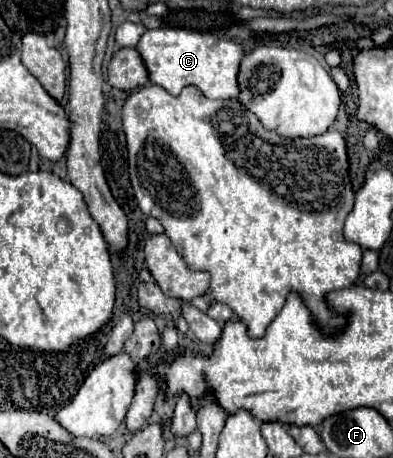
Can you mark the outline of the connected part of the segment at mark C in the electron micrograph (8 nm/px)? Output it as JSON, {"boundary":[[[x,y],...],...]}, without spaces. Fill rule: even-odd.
{"boundary":[[[123,23],[117,29],[117,45],[119,47],[139,47],[139,53],[149,71],[149,79],[155,85],[165,87],[171,95],[179,95],[185,85],[197,85],[205,97],[209,99],[229,99],[239,95],[239,63],[245,55],[243,45],[226,37],[211,32],[191,31],[191,29],[175,29],[161,27],[149,29],[143,23]],[[143,35],[143,37],[141,37]],[[141,39],[141,41],[139,41]]]}

